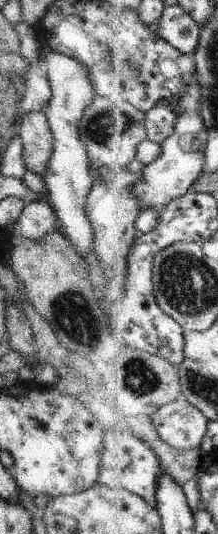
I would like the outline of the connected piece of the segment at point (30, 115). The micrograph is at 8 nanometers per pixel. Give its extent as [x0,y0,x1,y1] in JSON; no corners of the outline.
[18,110,54,175]

